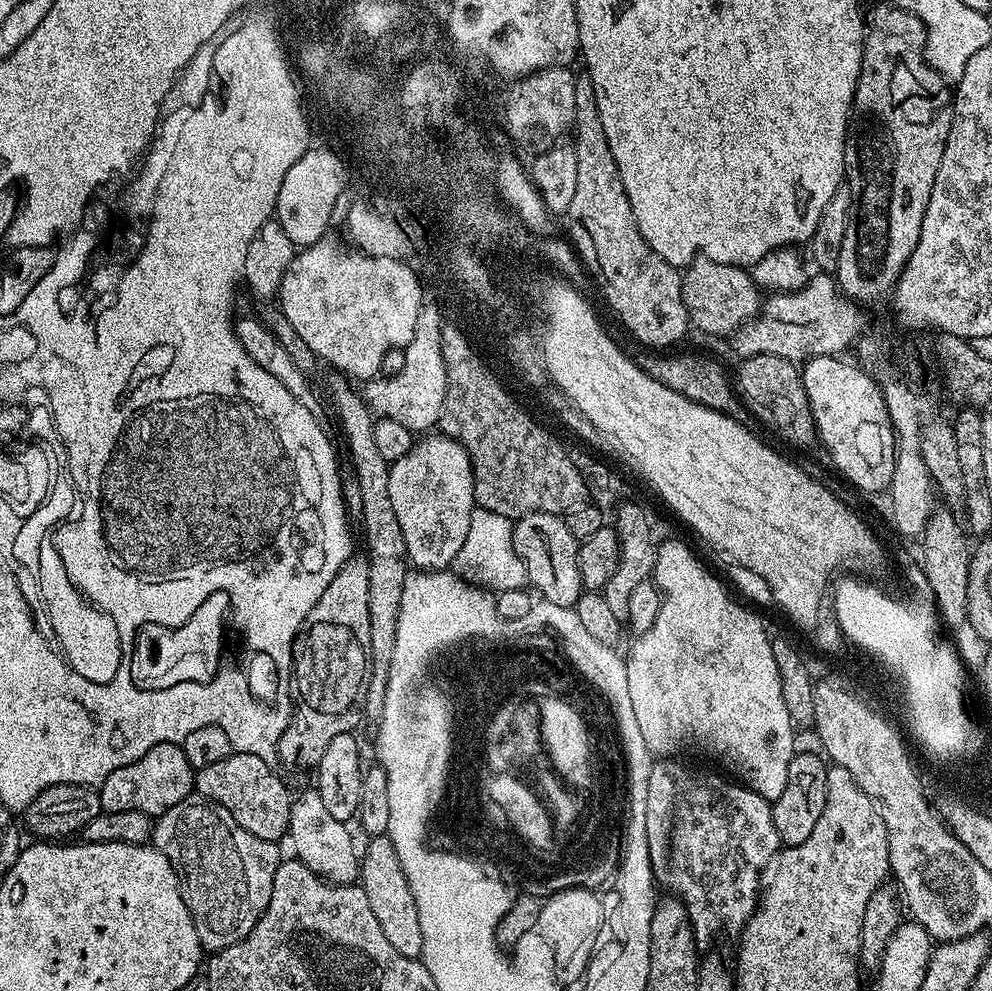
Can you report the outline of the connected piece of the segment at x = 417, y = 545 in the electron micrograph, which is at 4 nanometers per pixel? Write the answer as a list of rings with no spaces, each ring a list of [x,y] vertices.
[[[443,434],[417,439],[405,456],[391,461],[388,489],[394,518],[402,526],[409,565],[416,570],[447,569],[458,550],[462,550],[462,542],[466,542],[466,530],[470,530],[470,518],[476,508],[468,449],[461,441]]]

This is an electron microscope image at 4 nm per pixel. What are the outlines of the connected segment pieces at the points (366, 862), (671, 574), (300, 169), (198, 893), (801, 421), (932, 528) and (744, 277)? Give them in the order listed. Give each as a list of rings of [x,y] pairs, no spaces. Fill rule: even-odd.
[[[385,834],[374,836],[367,841],[368,845],[363,845],[362,855],[360,856],[360,875],[358,883],[361,888],[366,890],[366,898],[370,898],[370,910],[374,910],[374,918],[378,918],[378,926],[382,926],[382,934],[386,934],[390,946],[398,950],[398,954],[406,954],[406,958],[422,957],[422,922],[418,922],[418,906],[414,902],[414,894],[410,890],[410,882],[402,870],[402,862],[394,850],[394,842]]]
[[[668,540],[659,545],[656,550],[656,570],[654,573],[654,583],[660,589],[662,597],[658,616],[654,618],[654,626],[650,630],[639,633],[635,637],[632,649],[626,652],[624,665],[626,666],[626,683],[630,686],[630,702],[634,706],[634,714],[638,721],[638,726],[642,733],[642,738],[646,741],[646,746],[651,750],[656,758],[676,758],[679,752],[701,752],[704,756],[709,756],[712,760],[717,760],[720,764],[725,764],[732,773],[738,777],[739,783],[744,787],[754,790],[754,794],[762,794],[762,798],[774,801],[782,798],[782,790],[786,790],[786,778],[788,777],[788,767],[792,757],[796,755],[794,750],[794,738],[797,729],[792,723],[790,714],[786,710],[786,701],[782,699],[782,682],[778,674],[778,662],[774,662],[774,650],[772,640],[768,632],[764,629],[764,624],[748,608],[743,608],[714,577],[708,573],[708,568],[683,544],[680,540]]]
[[[311,147],[286,172],[279,187],[275,215],[286,236],[297,248],[314,245],[327,235],[332,212],[348,182],[348,170],[341,156],[328,149]]]
[[[193,794],[178,802],[178,806],[170,806],[170,810],[155,817],[151,843],[162,854],[166,854],[176,871],[182,902],[186,902],[186,910],[190,910],[194,930],[198,930],[200,947],[205,953],[220,952],[226,946],[246,938],[250,930],[254,930],[258,918],[262,918],[270,902],[274,874],[282,859],[282,853],[276,849],[279,847],[273,841],[257,838],[255,834],[250,834],[250,830],[242,830],[242,826],[230,818],[230,810],[222,810],[222,806]]]
[[[758,354],[757,356],[749,356],[739,361],[740,369],[737,370],[736,376],[734,372],[734,387],[744,402],[745,408],[753,417],[757,416],[764,424],[773,424],[776,432],[784,440],[789,440],[792,444],[804,448],[807,444],[816,444],[818,437],[816,434],[816,423],[812,417],[812,411],[808,405],[806,398],[806,390],[804,389],[804,377],[801,369],[797,367],[793,361],[786,358],[778,358],[778,354]]]
[[[940,506],[933,511],[932,517],[924,527],[922,541],[924,540],[924,558],[922,565],[930,587],[937,598],[939,618],[950,629],[963,625],[968,619],[966,614],[966,582],[970,578],[970,543],[969,533],[965,525],[956,521],[951,507]],[[965,532],[965,533],[964,533]],[[968,535],[968,536],[967,536]]]
[[[697,258],[683,269],[680,277],[682,302],[688,311],[693,329],[708,336],[731,337],[743,324],[747,324],[762,308],[761,289],[745,269],[737,264],[723,264]]]

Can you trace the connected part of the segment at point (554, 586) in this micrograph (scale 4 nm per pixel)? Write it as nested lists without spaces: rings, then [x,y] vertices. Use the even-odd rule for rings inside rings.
[[[532,512],[529,516],[521,516],[511,525],[510,538],[514,542],[514,552],[518,558],[522,558],[522,566],[526,566],[528,584],[537,593],[540,591],[543,599],[558,606],[573,607],[576,599],[582,595],[578,566],[580,545],[576,536],[570,534],[563,515]]]

